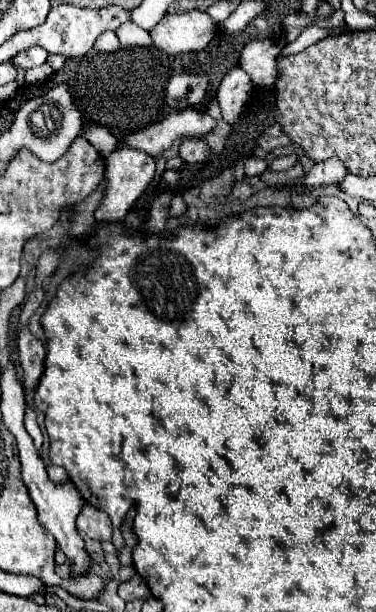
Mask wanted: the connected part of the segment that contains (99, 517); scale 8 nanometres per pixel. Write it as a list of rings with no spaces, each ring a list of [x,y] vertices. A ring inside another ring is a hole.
[[[83,505],[81,513],[77,515],[77,529],[95,541],[111,541],[113,537],[109,515],[91,505]]]

